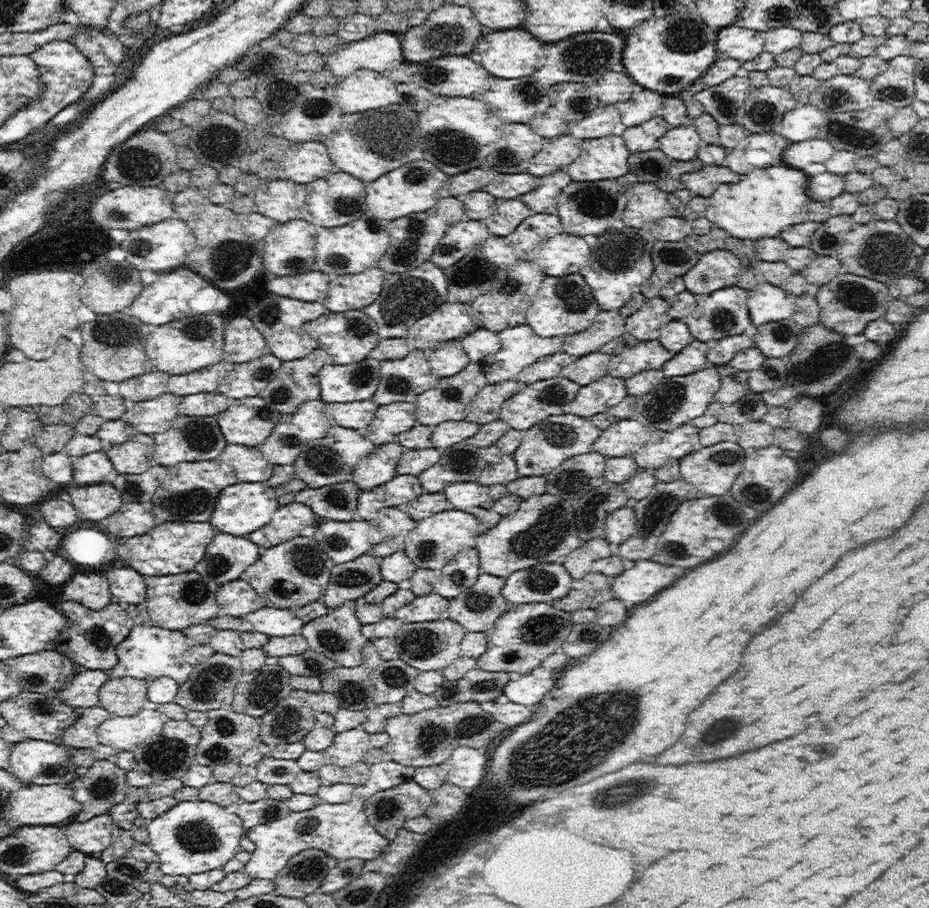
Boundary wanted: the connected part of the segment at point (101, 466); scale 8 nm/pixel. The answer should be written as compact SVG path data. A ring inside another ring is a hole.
M102 448L78 457L73 461L74 485L102 483L104 477L108 476L113 469L113 462L108 458L107 451Z

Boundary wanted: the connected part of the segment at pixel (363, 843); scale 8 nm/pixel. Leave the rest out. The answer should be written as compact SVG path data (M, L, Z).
M386 758L371 765L371 775L365 784L356 785L348 802L331 804L322 802L318 806L302 812L290 811L288 816L268 824L258 824L249 828L246 838L254 843L254 850L243 868L245 873L254 878L275 880L275 876L286 866L288 860L297 852L318 848L332 855L338 861L349 858L372 860L389 845L374 826L370 825L365 814L365 802L376 792L412 781L415 767L404 766Z

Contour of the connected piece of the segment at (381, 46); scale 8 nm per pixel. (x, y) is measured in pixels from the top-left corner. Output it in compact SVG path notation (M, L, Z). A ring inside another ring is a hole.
M384 31L340 46L329 59L332 74L338 79L344 79L359 69L377 74L392 66L417 66L404 58L400 37Z

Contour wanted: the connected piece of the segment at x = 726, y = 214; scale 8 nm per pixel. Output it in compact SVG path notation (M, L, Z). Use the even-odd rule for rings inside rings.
M782 164L752 170L742 176L738 184L720 184L711 194L712 205L705 217L716 227L728 230L736 238L759 238L776 236L792 224L808 220L808 208L812 199L806 196L806 174L802 170L784 168Z

